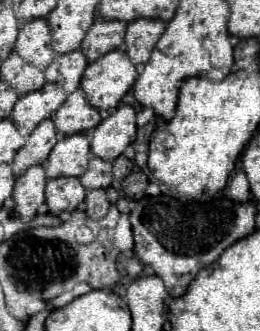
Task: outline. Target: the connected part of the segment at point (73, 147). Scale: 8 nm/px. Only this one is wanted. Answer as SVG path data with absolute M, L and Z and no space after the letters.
M86 132L60 134L46 164L48 176L82 176L92 154L90 136Z

